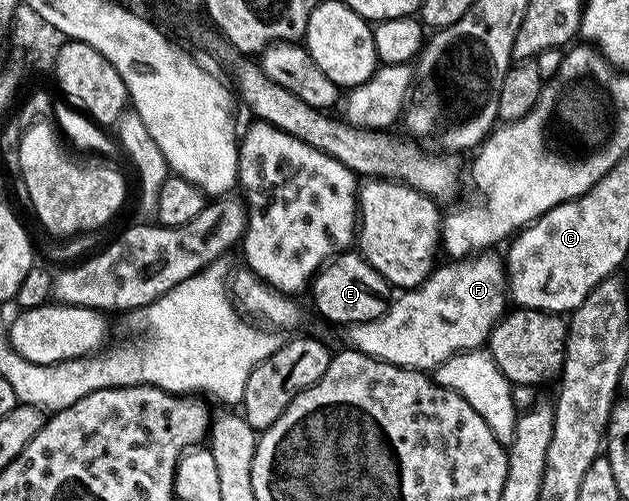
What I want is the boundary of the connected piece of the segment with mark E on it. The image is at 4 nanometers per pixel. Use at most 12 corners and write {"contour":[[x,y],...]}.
{"contour":[[357,251],[313,276],[313,305],[348,327],[389,309],[391,286]]}

